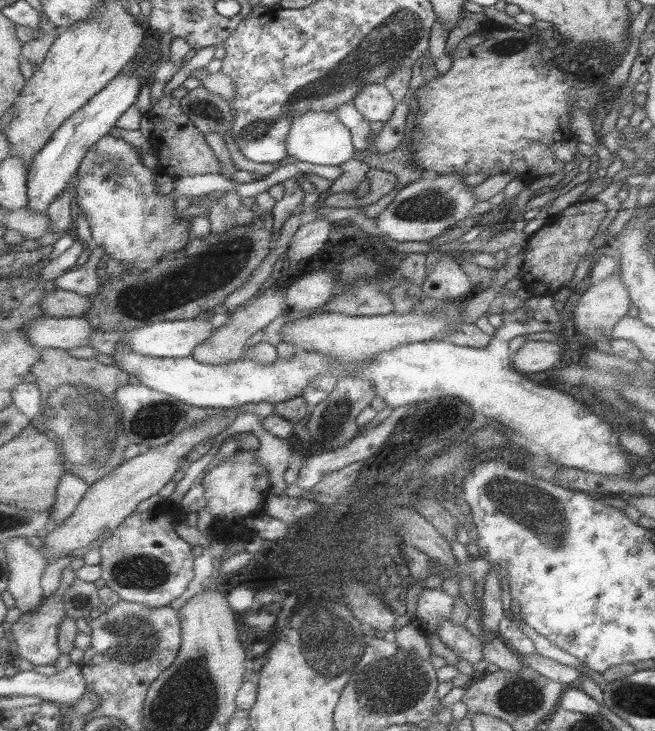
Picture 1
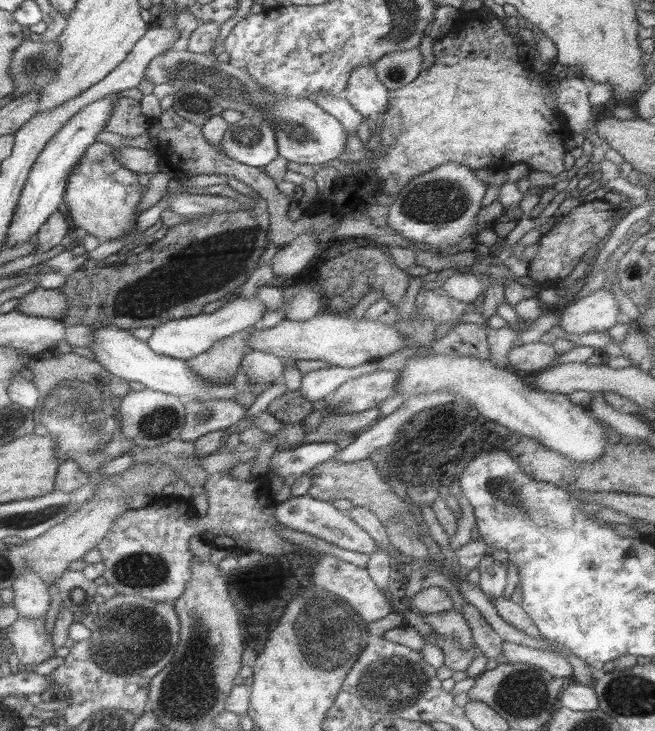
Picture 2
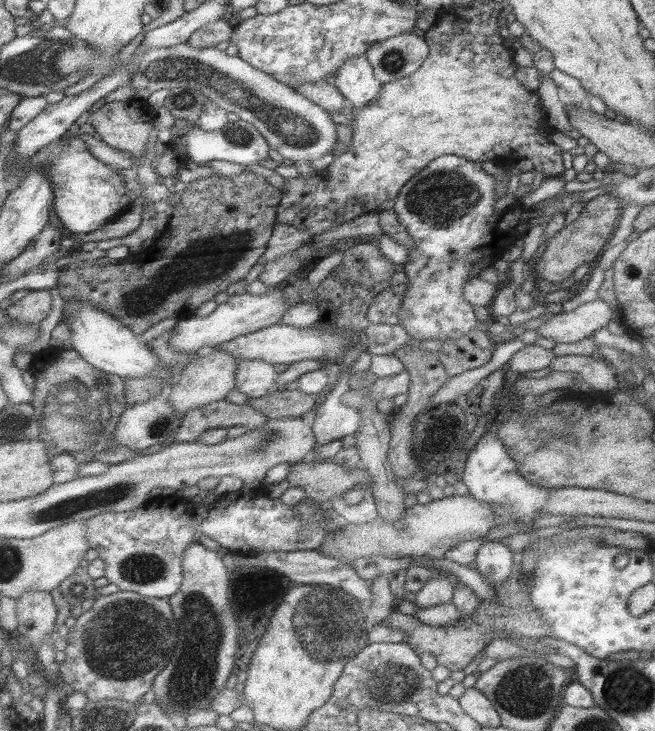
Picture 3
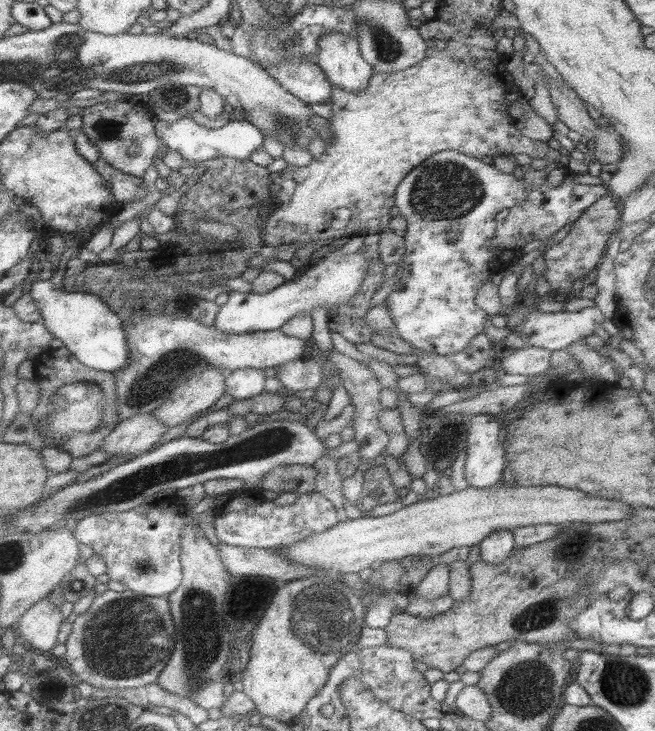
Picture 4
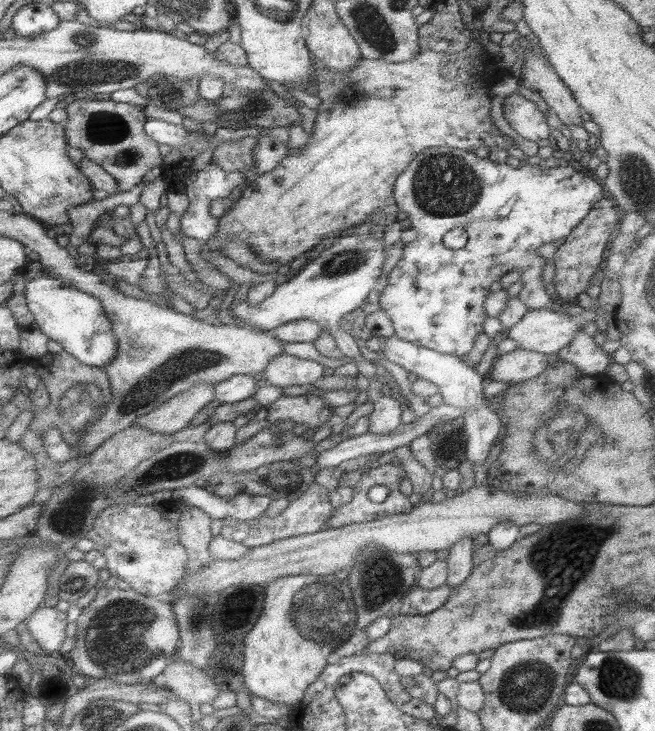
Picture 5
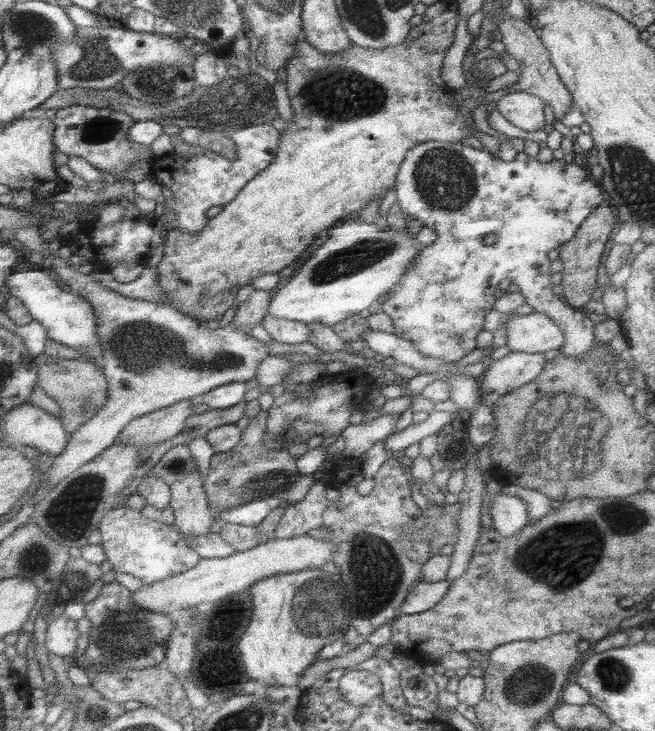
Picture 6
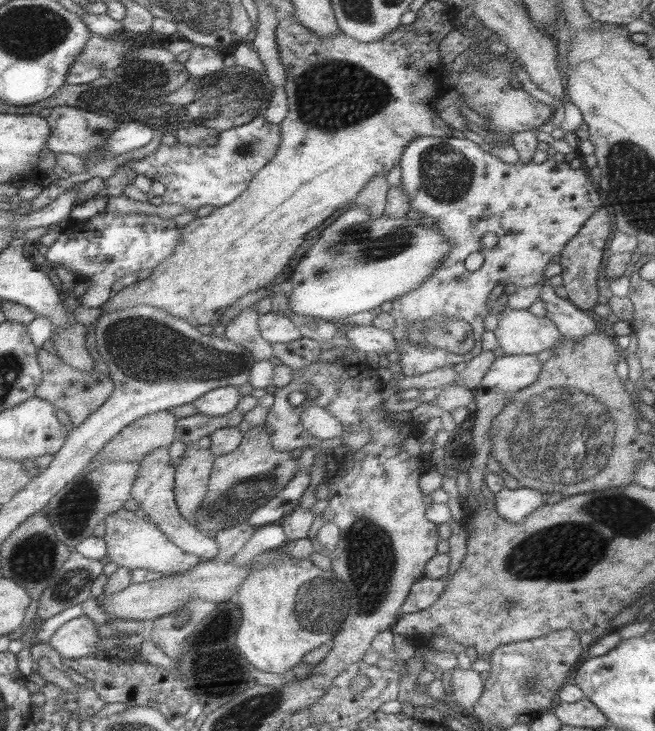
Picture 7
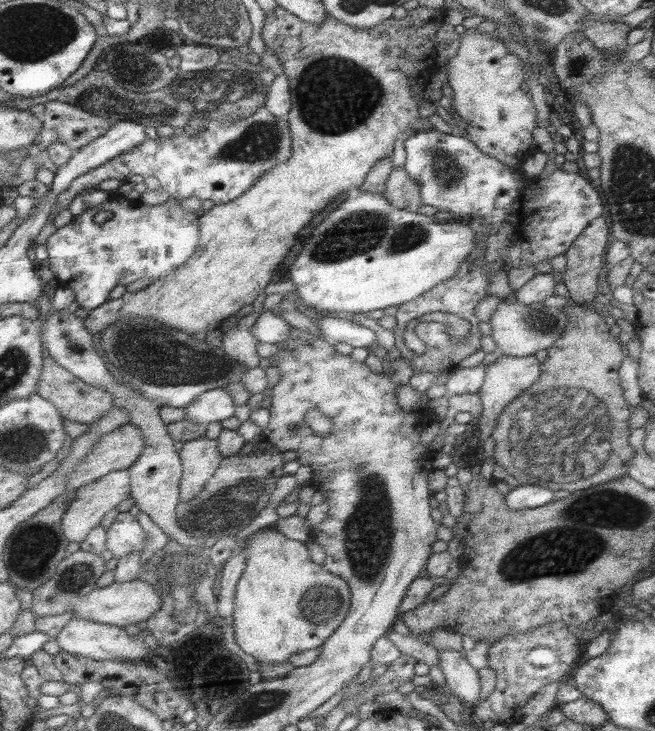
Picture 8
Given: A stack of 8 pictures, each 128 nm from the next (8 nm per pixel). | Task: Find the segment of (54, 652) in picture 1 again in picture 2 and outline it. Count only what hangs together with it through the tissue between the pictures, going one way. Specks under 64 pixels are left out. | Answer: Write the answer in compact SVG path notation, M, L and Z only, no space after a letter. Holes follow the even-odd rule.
M46 616L39 620L18 617L6 629L6 637L13 644L23 670L34 670L39 664L44 664L55 656L54 643L46 626Z

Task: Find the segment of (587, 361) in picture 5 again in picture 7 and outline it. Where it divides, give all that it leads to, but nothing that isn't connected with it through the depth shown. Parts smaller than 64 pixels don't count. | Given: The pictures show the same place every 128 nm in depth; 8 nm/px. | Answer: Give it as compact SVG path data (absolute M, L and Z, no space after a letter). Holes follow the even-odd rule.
M420 136L420 138L411 140L401 155L400 163L402 167L401 186L405 191L411 210L417 210L424 214L424 217L433 218L434 228L444 239L447 239L445 242L449 245L449 252L436 267L436 271L426 278L420 287L396 297L393 308L390 310L389 314L395 321L394 329L390 332L396 339L397 352L400 353L398 361L405 375L413 377L446 365L455 365L459 362L468 363L478 356L483 351L484 320L488 314L492 313L488 296L498 284L515 284L517 287L524 286L524 288L530 284L542 284L542 293L540 293L539 299L546 306L546 317L554 322L561 336L580 340L580 338L596 332L596 322L594 322L592 313L582 311L568 299L558 296L554 291L555 287L551 286L544 276L544 268L550 264L551 259L555 255L561 254L566 244L574 239L575 235L578 235L586 220L602 208L598 185L582 168L573 170L570 168L570 163L556 161L552 156L541 164L534 161L508 164L466 137L450 136ZM488 232L496 232L498 235L498 244L490 249L485 248L480 242L484 234ZM474 252L483 255L485 263L478 270L470 272L464 267L464 262ZM435 315L456 317L470 324L474 330L474 348L466 354L450 353L444 360L434 360L434 350L422 350L422 346L412 346L412 343L406 339L406 332L415 323L422 324L423 321Z

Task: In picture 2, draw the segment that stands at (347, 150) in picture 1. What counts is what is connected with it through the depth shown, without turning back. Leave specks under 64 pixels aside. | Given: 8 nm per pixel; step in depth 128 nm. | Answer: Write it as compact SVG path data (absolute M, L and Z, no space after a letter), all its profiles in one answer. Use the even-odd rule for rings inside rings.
M166 50L148 64L144 78L152 84L171 84L177 91L198 92L214 100L225 109L238 110L242 116L266 117L276 133L278 154L290 162L319 166L337 159L344 150L348 135L342 123L308 98L270 96L264 86L256 84L252 76L230 62L218 61L214 52L174 52Z

